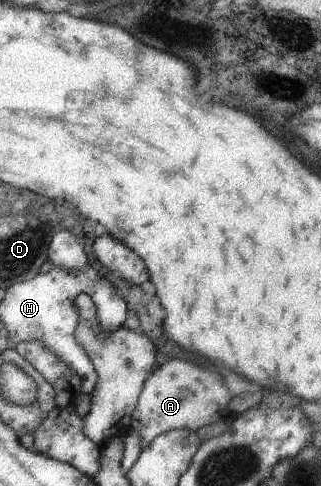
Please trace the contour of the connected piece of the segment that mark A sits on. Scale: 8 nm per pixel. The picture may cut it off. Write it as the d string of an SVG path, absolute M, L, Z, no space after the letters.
M170 359L155 367L144 381L137 405L130 414L128 427L142 437L140 449L144 449L154 437L165 431L198 431L204 425L216 423L226 414L226 404L231 397L223 376L222 367L216 371L216 368L200 367L180 359Z

